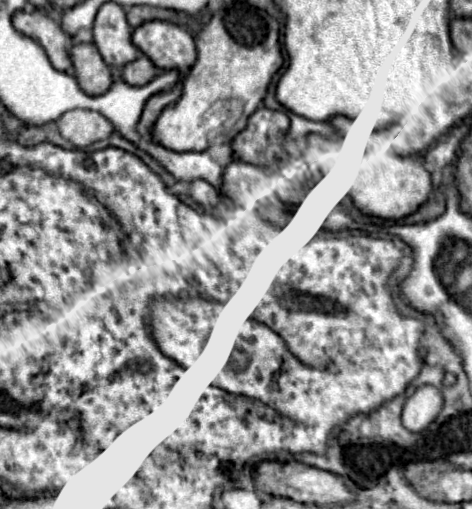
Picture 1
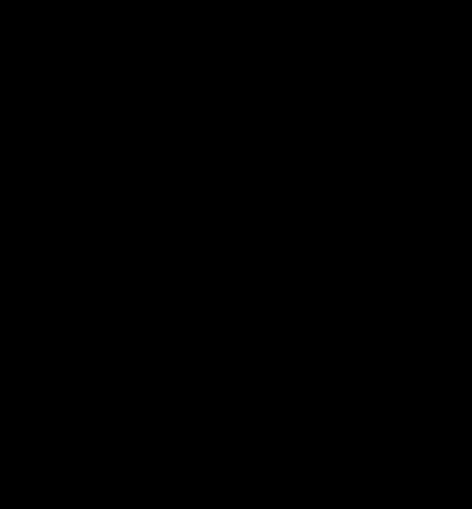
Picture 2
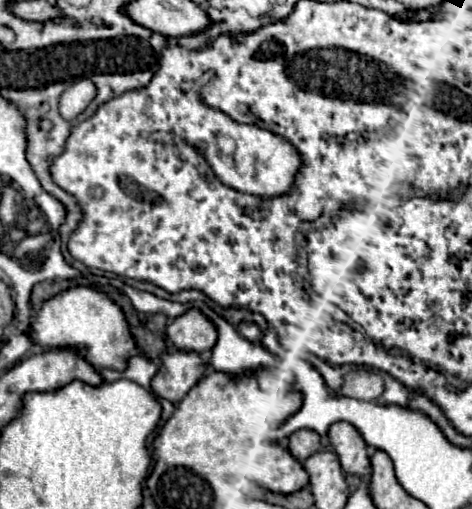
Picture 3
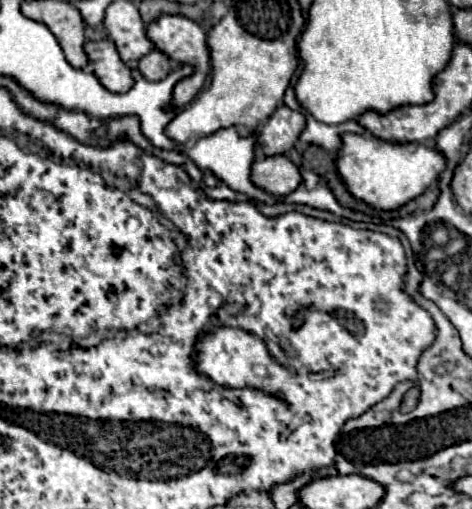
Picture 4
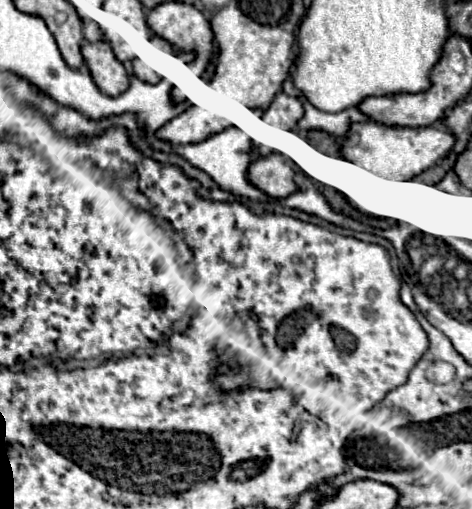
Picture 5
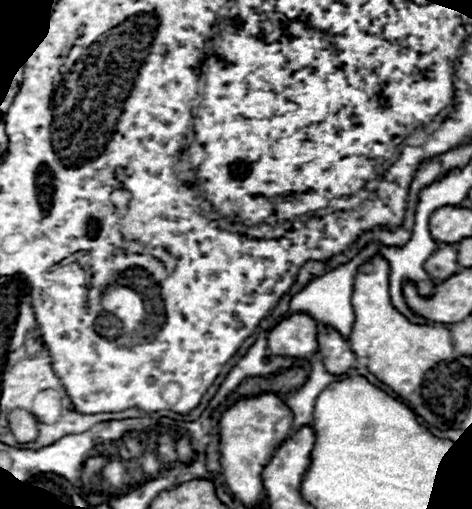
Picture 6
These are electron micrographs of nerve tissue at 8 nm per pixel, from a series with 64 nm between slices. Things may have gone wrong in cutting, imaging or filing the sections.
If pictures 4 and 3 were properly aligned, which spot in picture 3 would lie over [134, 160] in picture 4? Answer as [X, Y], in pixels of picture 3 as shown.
[330, 353]

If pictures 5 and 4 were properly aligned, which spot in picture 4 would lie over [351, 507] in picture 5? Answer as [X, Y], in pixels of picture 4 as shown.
[347, 501]

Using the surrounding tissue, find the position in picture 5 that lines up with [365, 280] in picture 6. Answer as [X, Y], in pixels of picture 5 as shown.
[197, 131]

